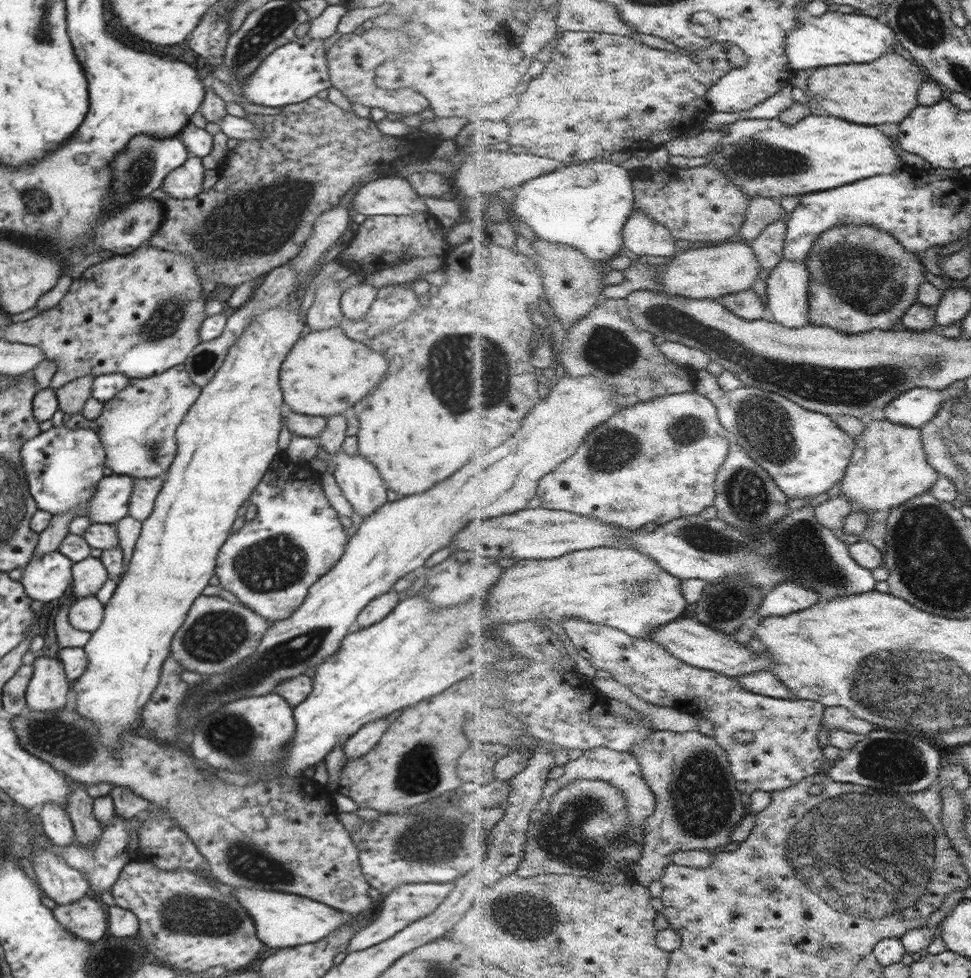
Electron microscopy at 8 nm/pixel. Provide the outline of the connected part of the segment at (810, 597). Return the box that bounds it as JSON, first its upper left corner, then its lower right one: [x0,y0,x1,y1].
[762,581,820,620]

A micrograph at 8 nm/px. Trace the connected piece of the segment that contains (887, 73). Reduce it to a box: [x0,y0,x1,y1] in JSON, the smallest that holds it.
[810,52,924,126]

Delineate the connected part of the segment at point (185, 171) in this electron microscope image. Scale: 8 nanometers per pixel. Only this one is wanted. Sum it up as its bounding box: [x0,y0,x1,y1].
[162,157,204,199]

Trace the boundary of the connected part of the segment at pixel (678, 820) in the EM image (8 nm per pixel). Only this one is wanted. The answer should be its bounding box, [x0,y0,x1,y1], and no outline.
[633,730,749,888]

